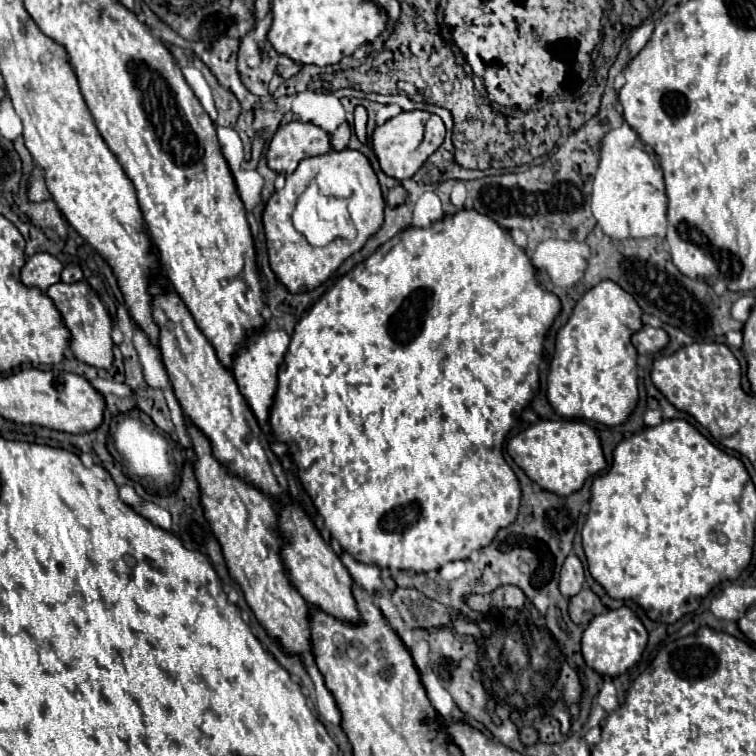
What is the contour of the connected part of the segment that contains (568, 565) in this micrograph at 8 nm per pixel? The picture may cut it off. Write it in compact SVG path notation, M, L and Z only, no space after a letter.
M571 552L571 556L567 556L563 568L561 568L561 582L559 582L559 590L563 596L571 598L575 596L581 586L585 582L585 568L581 564L581 560Z

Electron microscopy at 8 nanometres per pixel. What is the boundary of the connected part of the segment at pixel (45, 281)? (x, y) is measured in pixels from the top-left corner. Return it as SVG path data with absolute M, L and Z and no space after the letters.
M39 252L27 258L27 264L21 270L21 280L25 286L47 290L51 284L57 284L61 280L61 270L63 264L55 256L47 252Z

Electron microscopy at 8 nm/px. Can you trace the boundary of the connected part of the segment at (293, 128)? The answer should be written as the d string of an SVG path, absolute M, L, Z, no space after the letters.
M289 122L281 126L267 150L267 164L279 174L291 174L303 158L331 150L331 138L311 122Z

